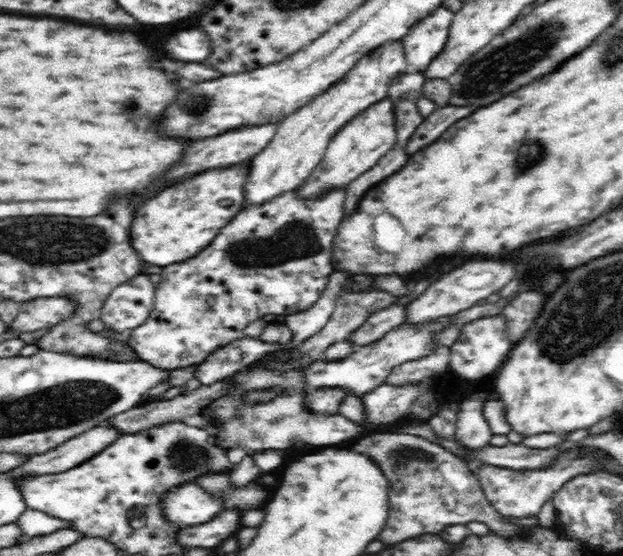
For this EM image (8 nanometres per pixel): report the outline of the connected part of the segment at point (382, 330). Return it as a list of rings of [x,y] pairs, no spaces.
[[[409,303],[389,306],[381,312],[371,314],[365,324],[349,337],[352,337],[353,341],[357,341],[358,346],[380,339],[396,326],[407,323],[407,316],[409,316],[407,312],[409,312]]]

